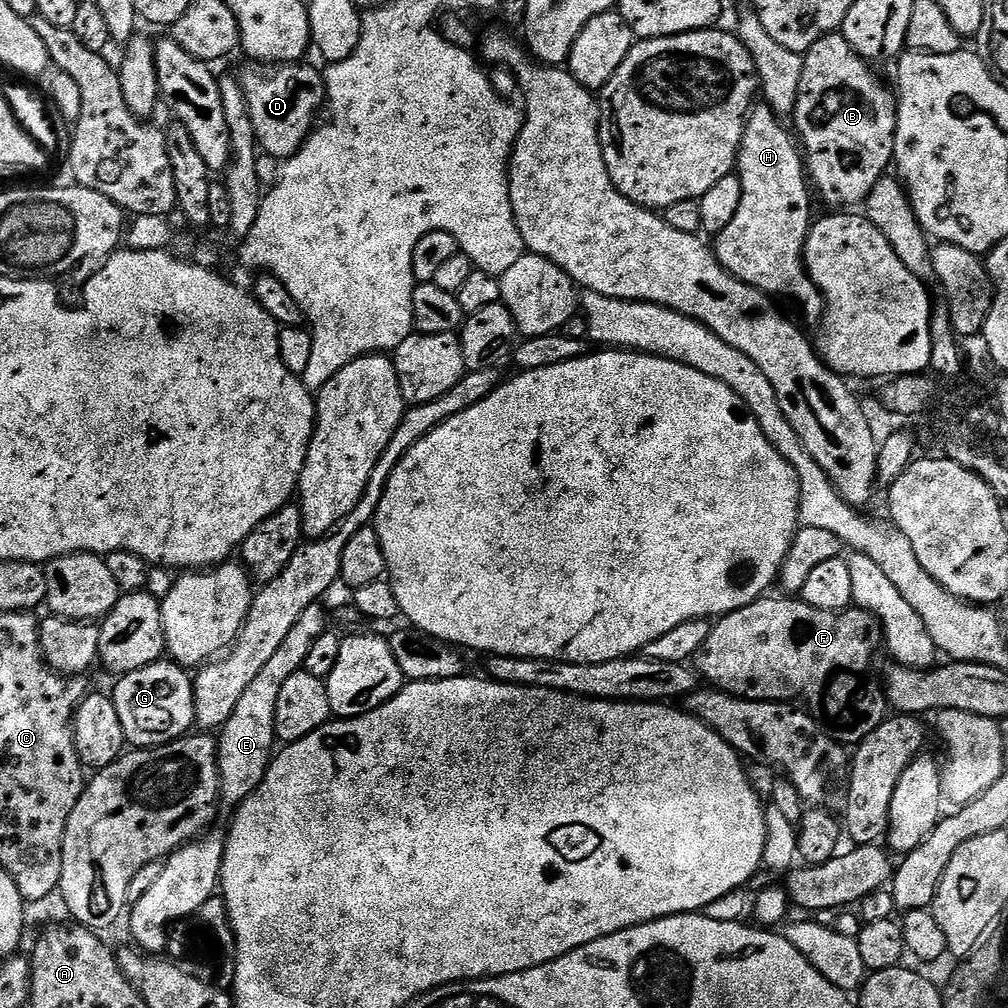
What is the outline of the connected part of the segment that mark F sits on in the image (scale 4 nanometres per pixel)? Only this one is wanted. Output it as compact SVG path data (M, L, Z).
M756 598L752 603L744 604L738 610L726 613L713 623L710 635L706 637L706 642L696 652L694 657L694 667L701 679L711 687L718 688L722 692L728 692L732 696L740 696L744 700L770 700L773 702L800 702L805 700L807 711L814 717L816 723L831 734L837 744L845 746L855 746L861 744L882 722L890 715L890 705L888 694L883 683L880 684L872 677L872 659L876 656L876 647L882 644L882 629L879 620L872 616L866 609L858 607L843 608L841 612L831 612L830 610L818 610L810 606L802 598L784 598L788 600L768 600L769 598Z

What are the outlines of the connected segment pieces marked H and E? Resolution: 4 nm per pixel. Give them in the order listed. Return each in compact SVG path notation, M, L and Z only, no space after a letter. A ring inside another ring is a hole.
M757 103L748 113L740 153L736 156L735 171L742 182L742 204L730 226L715 233L714 251L718 262L734 278L773 298L785 296L788 300L801 300L806 311L819 313L824 308L824 297L808 277L808 267L804 265L804 247L814 220L806 164L793 133L780 125L772 109L775 107L763 103Z
M323 603L310 606L310 610L305 610L302 618L294 622L294 627L290 629L290 634L286 634L282 646L278 646L278 651L270 657L270 662L266 662L266 666L254 678L254 682L250 682L246 694L242 694L238 706L234 706L234 714L230 714L223 728L219 729L220 786L223 799L228 799L232 806L239 805L249 794L256 791L256 787L268 773L268 766L278 744L276 707L282 685L290 678L290 674L303 669L306 654L310 654L314 642L318 642L318 638L322 638L322 634L329 631L330 624L324 607Z

